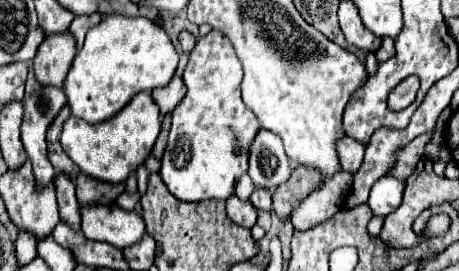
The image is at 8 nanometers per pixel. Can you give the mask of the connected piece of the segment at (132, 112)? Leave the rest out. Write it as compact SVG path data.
M142 91L134 95L128 105L116 113L112 119L104 123L86 123L84 119L70 115L62 129L62 147L66 155L80 167L82 173L108 181L108 183L120 183L126 181L126 177L144 163L144 159L150 155L154 141L160 133L160 111L154 103L150 91Z

